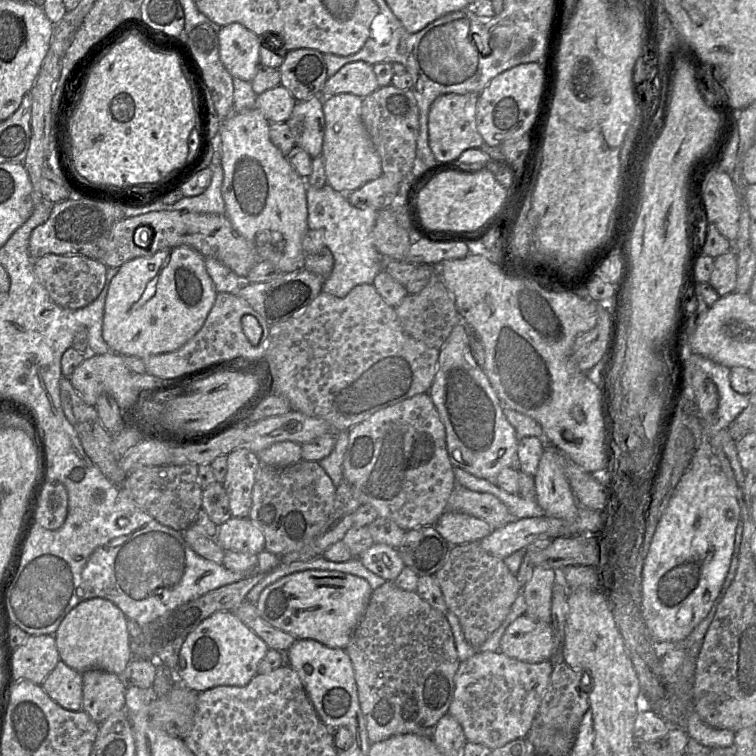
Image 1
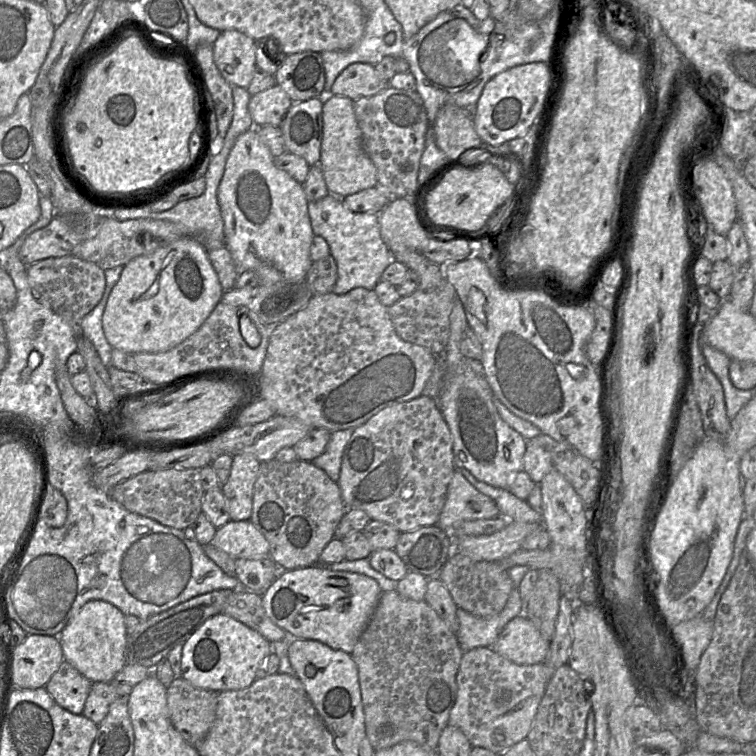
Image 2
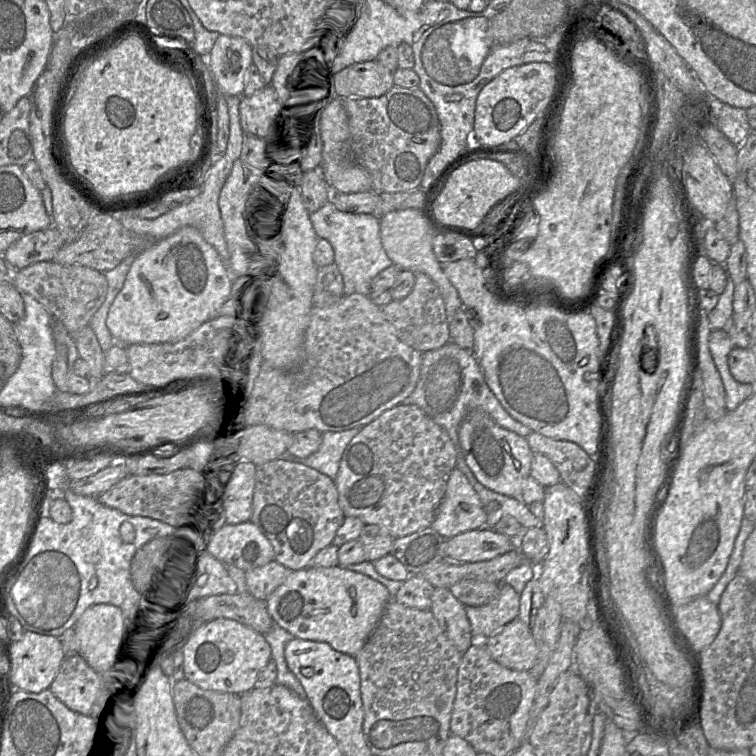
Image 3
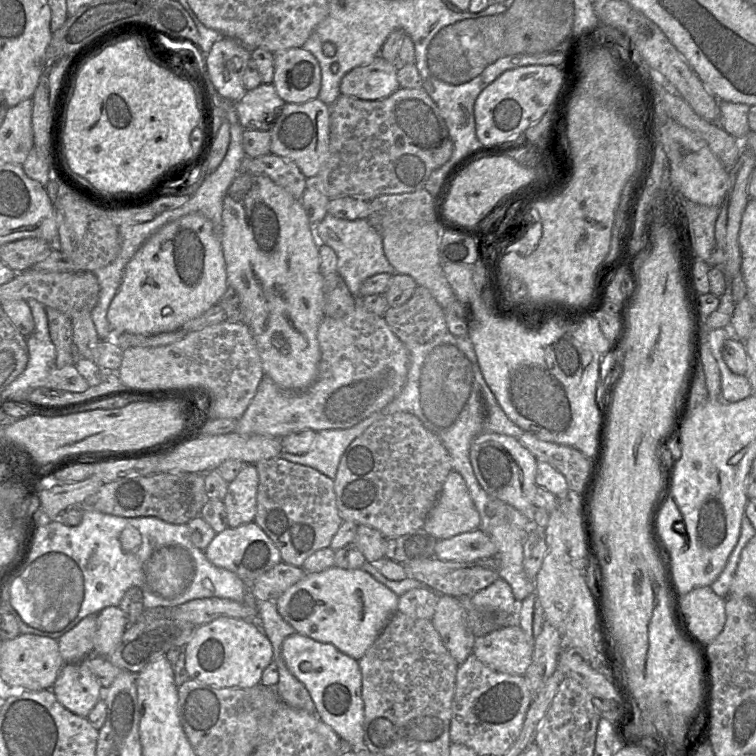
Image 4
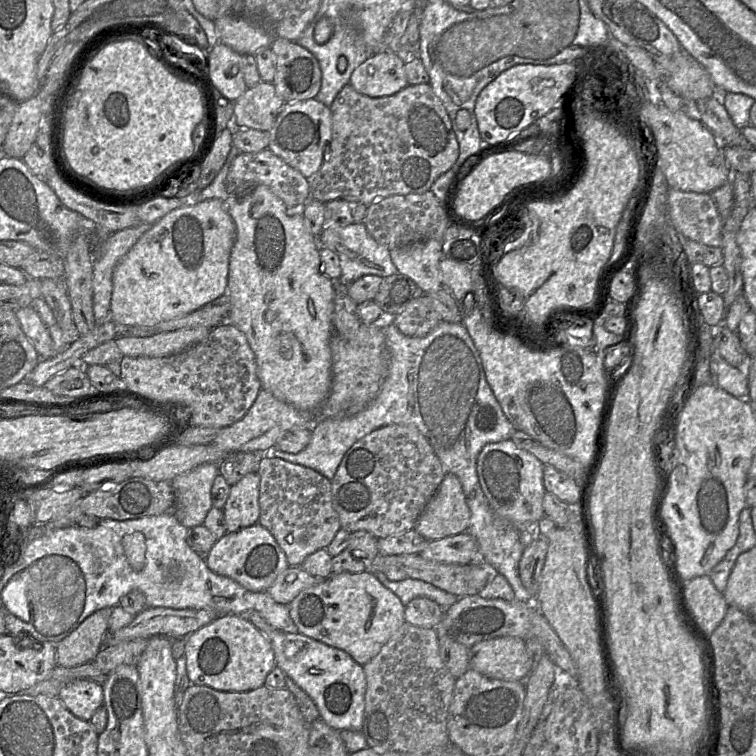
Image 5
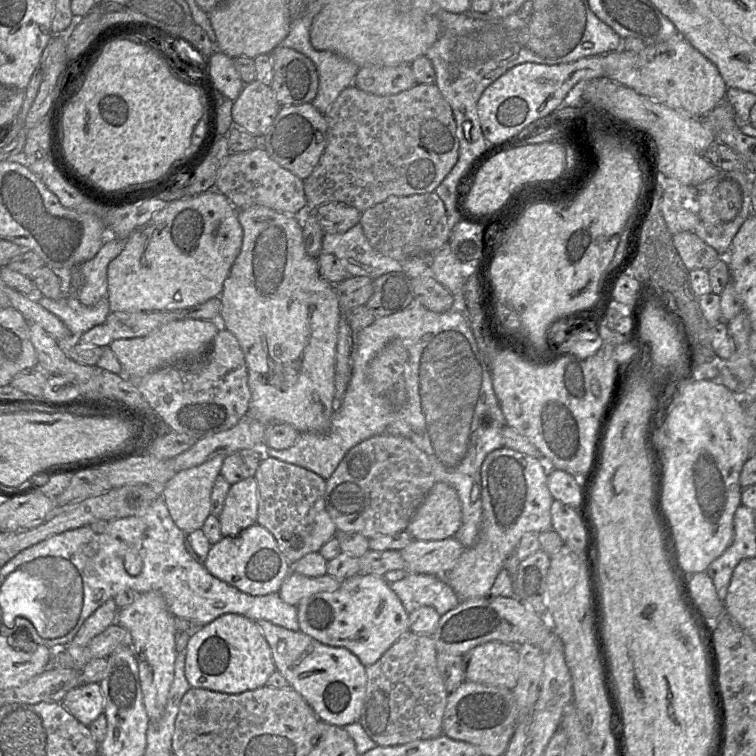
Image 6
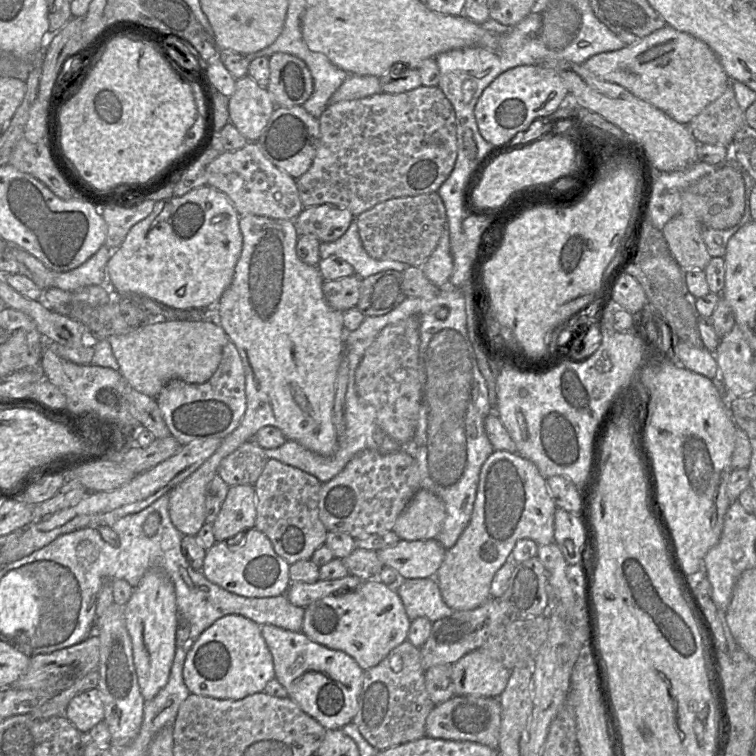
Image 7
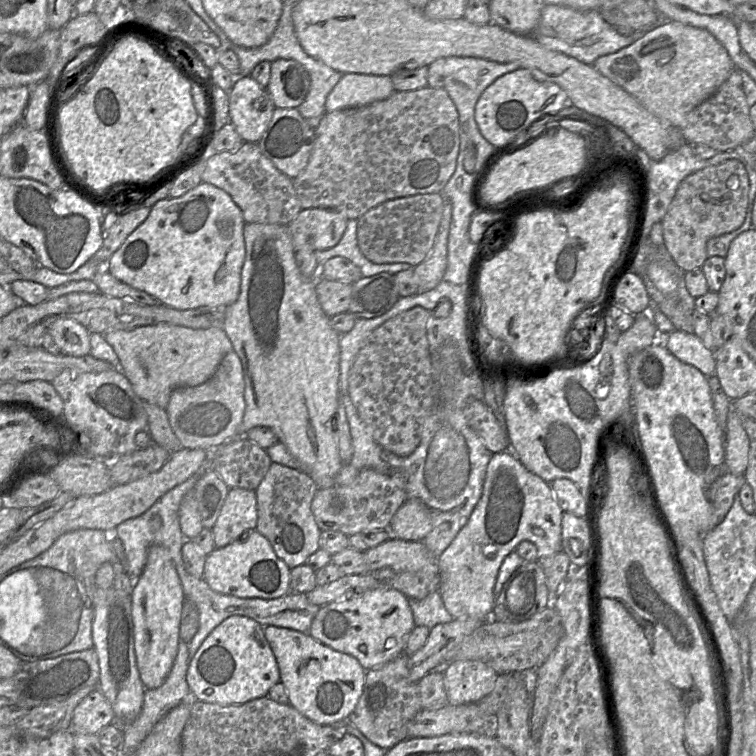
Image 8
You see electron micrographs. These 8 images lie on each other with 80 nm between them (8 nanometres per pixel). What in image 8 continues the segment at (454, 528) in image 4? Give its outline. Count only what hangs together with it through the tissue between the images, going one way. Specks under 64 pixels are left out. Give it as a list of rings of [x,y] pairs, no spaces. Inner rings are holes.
[[[408,498],[391,519],[390,539],[421,541],[432,530],[429,508],[417,498]]]

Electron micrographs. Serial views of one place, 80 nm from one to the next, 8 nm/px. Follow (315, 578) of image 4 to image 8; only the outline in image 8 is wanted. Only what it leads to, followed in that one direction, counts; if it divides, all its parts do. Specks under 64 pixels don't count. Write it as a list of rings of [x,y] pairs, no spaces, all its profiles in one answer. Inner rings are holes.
[[[382,585],[321,606],[308,633],[321,643],[353,656],[369,670],[405,652],[407,637],[414,627],[408,598],[396,589]]]

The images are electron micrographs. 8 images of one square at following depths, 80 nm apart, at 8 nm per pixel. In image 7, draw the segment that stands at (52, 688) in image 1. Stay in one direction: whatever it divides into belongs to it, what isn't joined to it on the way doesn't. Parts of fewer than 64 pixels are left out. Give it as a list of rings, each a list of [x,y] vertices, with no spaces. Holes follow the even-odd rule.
[[[90,689],[73,697],[66,718],[83,734],[87,734],[104,719],[104,702],[98,689]]]

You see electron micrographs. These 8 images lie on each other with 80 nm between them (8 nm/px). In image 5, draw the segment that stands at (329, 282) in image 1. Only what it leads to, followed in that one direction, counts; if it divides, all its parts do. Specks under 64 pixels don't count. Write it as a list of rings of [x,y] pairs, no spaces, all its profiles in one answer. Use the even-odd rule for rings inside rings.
[[[361,223],[346,226],[326,224],[318,237],[319,247],[334,252],[341,267],[341,277],[338,281],[350,284],[365,275],[391,276],[399,273],[390,257],[390,250],[379,244]]]

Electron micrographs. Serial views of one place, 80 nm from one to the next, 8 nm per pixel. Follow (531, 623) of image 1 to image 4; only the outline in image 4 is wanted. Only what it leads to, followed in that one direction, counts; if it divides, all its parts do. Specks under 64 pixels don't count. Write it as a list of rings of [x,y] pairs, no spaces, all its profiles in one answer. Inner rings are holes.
[[[515,622],[477,637],[472,653],[489,668],[524,675],[532,661],[534,644]]]

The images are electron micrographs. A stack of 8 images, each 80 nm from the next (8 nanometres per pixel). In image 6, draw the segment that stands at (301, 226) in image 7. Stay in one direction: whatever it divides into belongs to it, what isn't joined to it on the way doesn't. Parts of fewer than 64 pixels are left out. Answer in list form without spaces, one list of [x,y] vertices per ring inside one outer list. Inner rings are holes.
[[[330,202],[309,210],[316,215],[324,234],[345,233],[360,221],[361,213],[356,208],[338,202]]]

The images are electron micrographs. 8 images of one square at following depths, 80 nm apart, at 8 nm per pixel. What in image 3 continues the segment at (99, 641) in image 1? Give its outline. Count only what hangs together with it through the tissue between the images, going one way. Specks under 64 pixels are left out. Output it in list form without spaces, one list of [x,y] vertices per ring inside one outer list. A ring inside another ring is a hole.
[[[95,604],[87,608],[76,622],[75,634],[78,652],[97,673],[104,672],[119,660],[126,634],[126,623],[120,607],[111,604]]]

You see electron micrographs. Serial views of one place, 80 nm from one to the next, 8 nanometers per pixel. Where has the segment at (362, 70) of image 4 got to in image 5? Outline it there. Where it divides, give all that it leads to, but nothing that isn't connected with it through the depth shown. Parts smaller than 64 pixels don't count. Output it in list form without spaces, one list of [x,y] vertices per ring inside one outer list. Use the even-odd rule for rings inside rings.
[[[377,52],[353,71],[349,85],[371,98],[393,95],[409,85],[404,65],[405,58],[396,52]]]

